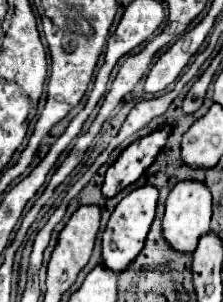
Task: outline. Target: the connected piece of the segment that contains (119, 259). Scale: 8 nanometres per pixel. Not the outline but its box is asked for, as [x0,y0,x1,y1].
[102,186,158,274]

